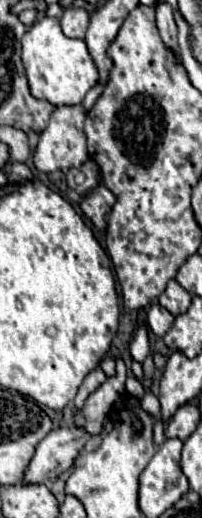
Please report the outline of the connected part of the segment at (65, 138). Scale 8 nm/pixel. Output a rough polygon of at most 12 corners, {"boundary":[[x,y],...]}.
{"boundary":[[58,106],[34,166],[56,172],[88,160],[86,110]]}

